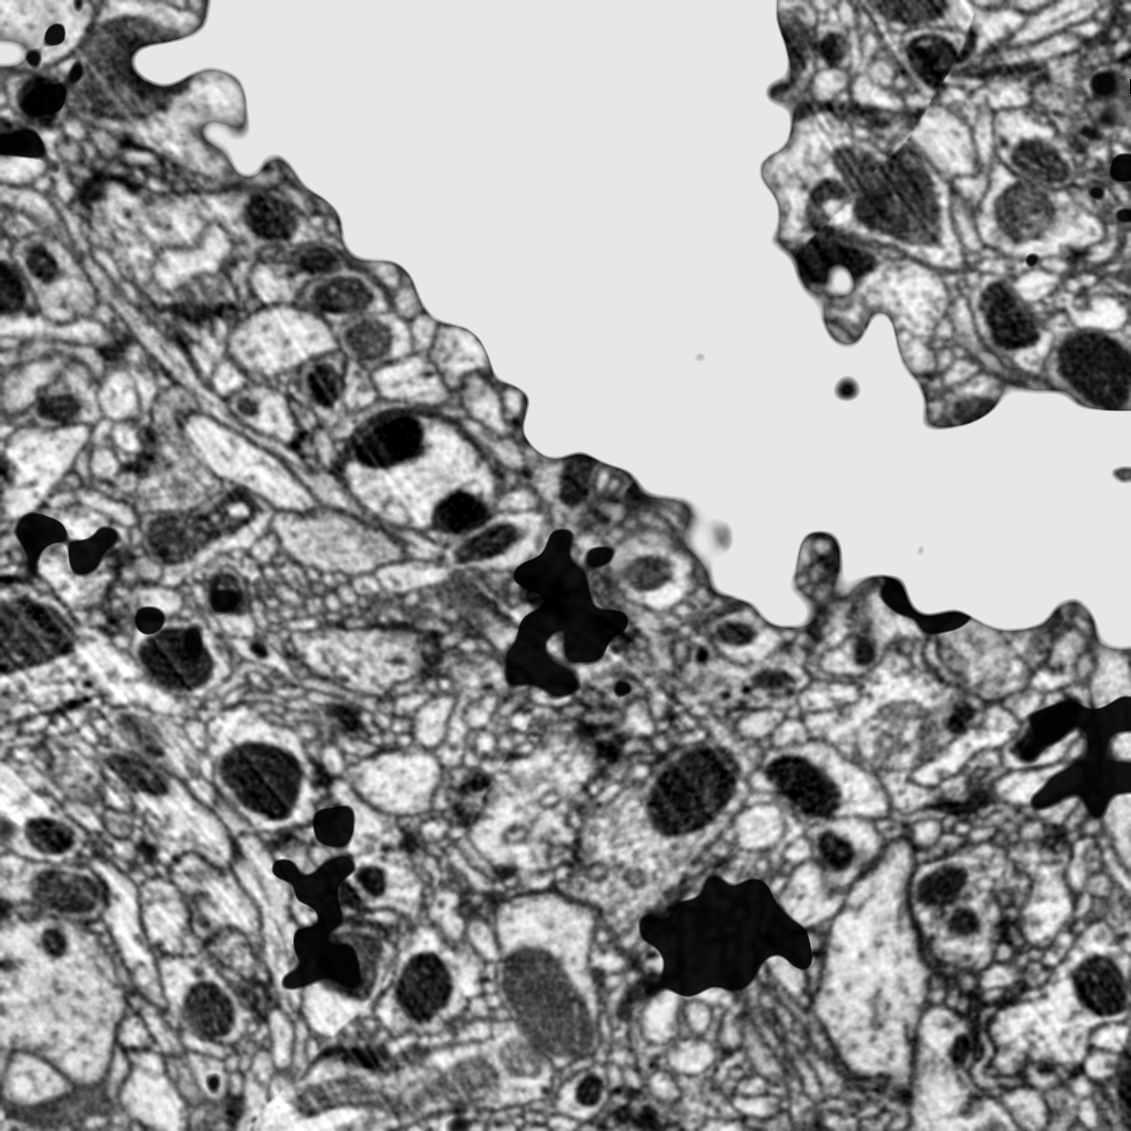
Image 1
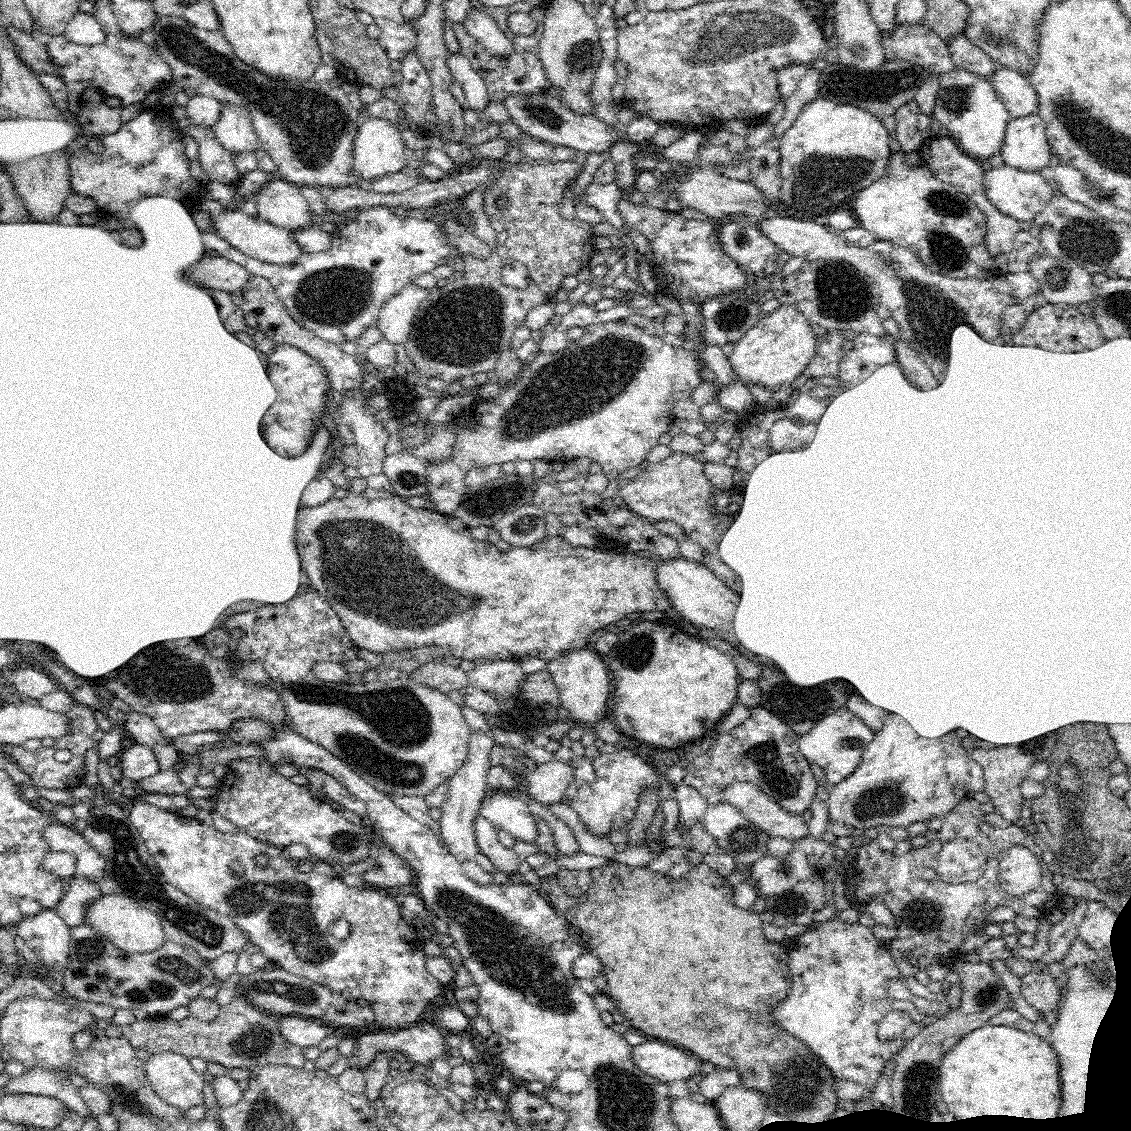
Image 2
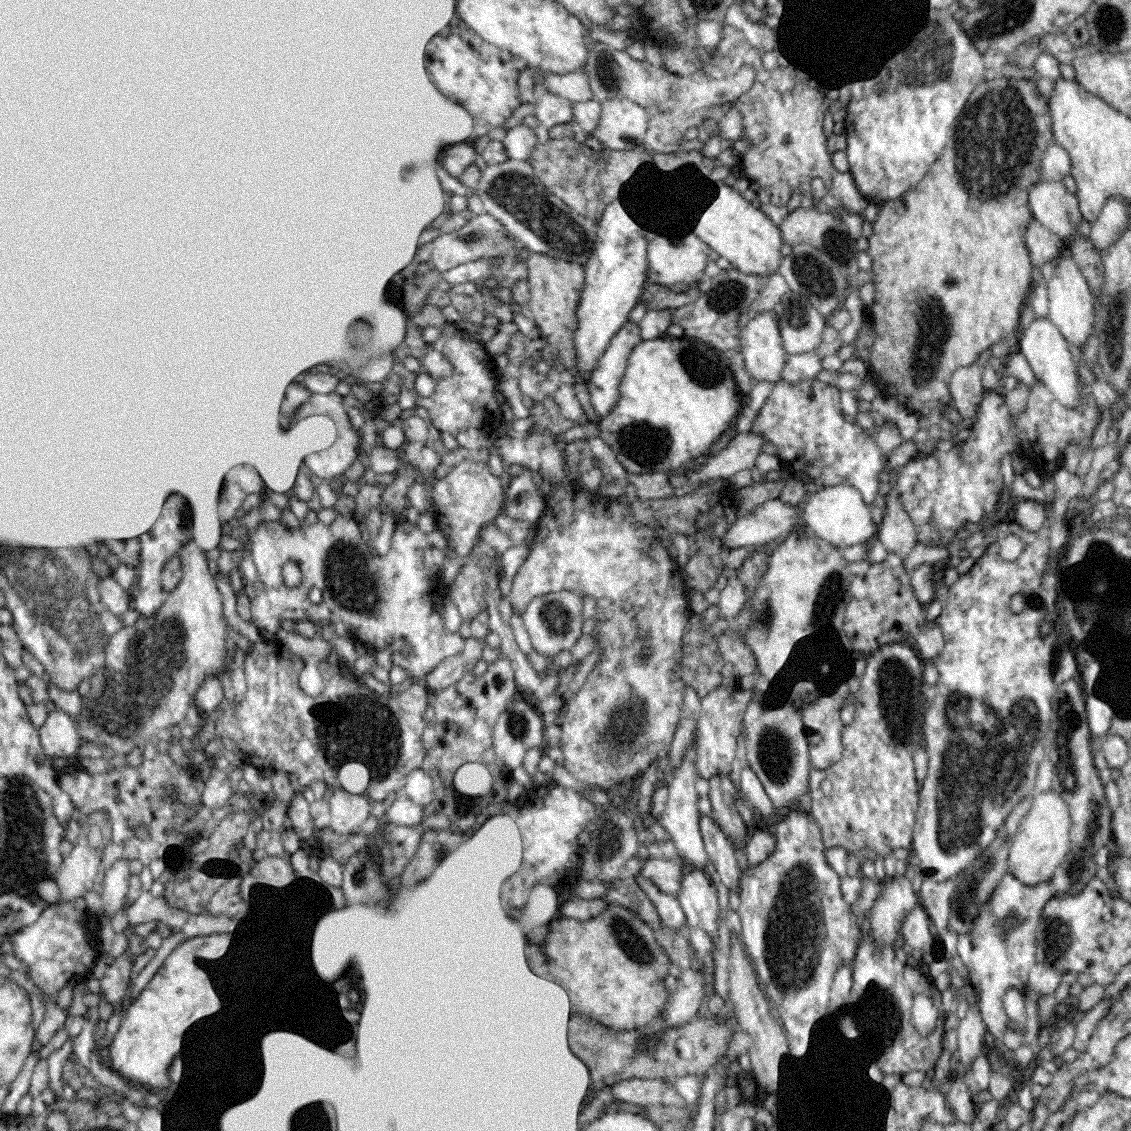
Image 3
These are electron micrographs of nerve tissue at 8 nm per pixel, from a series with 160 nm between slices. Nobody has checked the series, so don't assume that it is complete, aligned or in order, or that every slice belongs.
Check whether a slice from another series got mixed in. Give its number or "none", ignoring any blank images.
none

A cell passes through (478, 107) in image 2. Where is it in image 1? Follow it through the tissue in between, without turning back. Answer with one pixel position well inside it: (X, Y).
(763, 1107)

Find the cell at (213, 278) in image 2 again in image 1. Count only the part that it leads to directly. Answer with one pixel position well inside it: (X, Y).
(1021, 787)

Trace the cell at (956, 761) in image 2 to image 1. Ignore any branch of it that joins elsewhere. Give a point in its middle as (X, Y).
(279, 340)

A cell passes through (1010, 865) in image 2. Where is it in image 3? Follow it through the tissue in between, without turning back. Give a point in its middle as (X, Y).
(674, 105)

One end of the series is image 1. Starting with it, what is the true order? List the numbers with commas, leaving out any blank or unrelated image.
1, 3, 2

